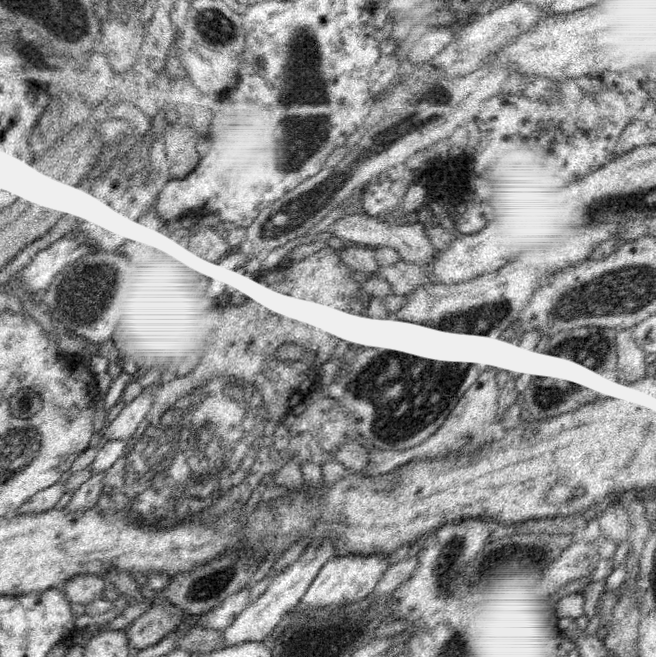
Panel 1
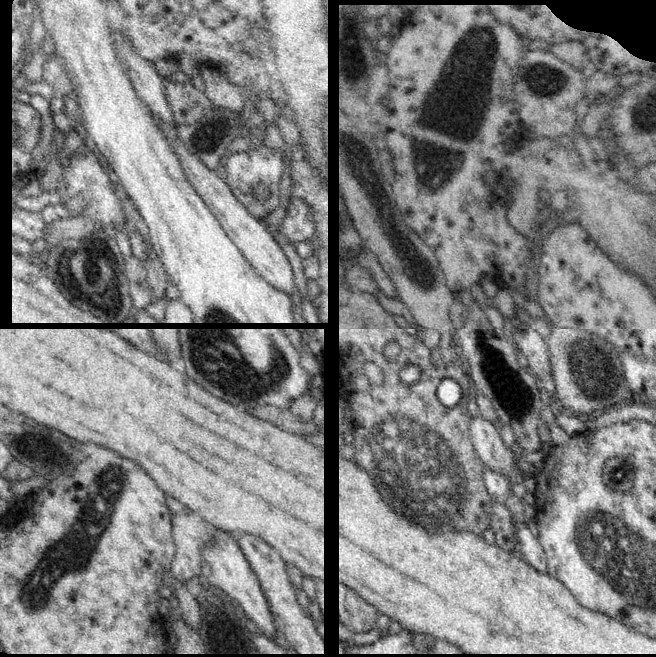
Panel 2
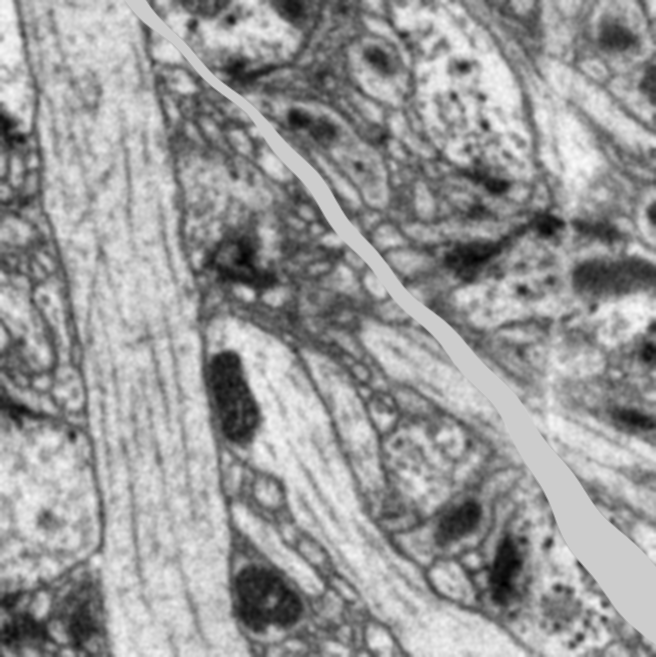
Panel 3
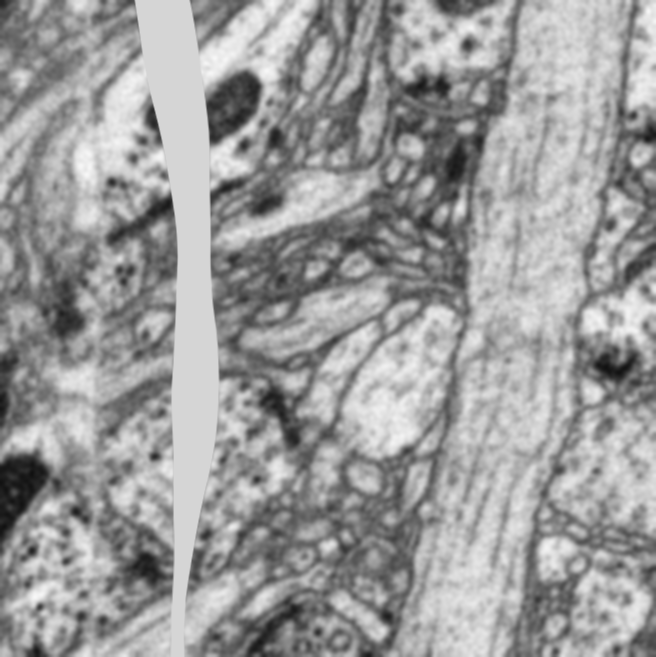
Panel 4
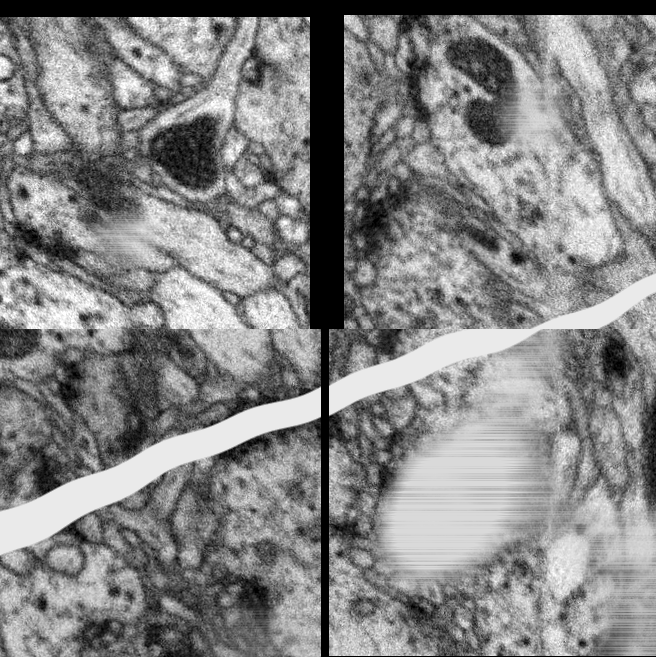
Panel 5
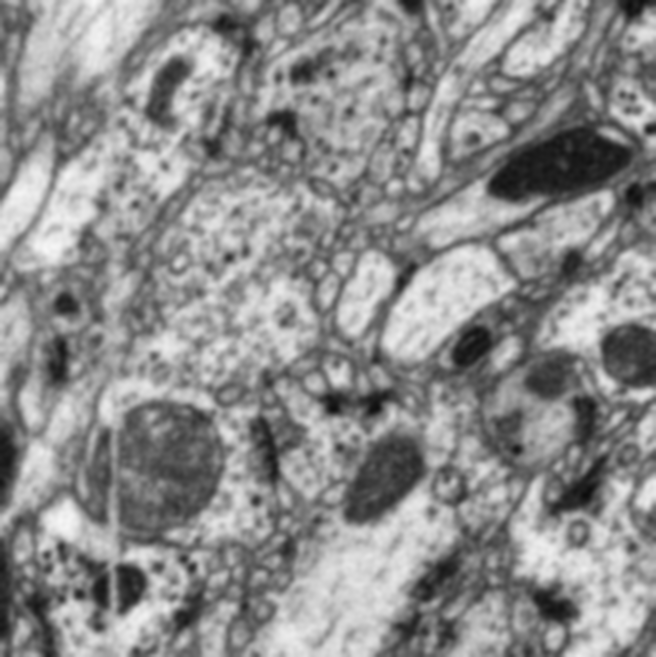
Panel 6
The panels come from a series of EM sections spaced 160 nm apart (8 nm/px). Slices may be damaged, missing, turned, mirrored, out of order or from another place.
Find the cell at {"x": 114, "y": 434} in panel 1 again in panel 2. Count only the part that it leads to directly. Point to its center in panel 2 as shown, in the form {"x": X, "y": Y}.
{"x": 494, "y": 457}

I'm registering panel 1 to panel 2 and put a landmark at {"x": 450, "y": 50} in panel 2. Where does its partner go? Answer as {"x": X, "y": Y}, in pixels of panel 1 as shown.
{"x": 322, "y": 30}

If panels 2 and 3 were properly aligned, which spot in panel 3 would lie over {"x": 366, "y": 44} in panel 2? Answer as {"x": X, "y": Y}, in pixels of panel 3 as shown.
{"x": 609, "y": 393}

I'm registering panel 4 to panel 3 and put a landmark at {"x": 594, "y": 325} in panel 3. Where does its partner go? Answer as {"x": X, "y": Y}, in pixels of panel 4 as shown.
{"x": 61, "y": 342}

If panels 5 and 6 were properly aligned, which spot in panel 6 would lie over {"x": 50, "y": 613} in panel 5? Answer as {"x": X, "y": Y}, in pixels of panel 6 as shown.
{"x": 593, "y": 594}

